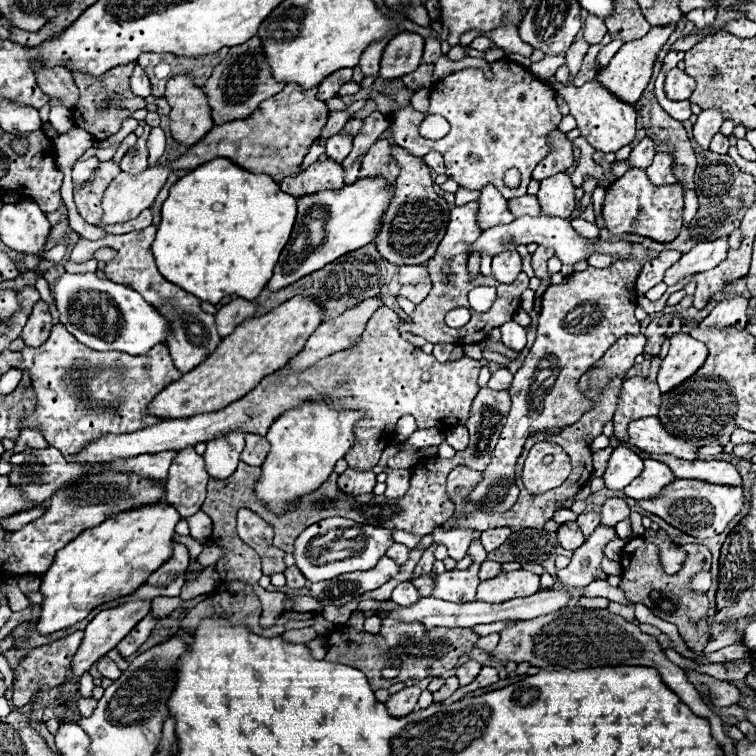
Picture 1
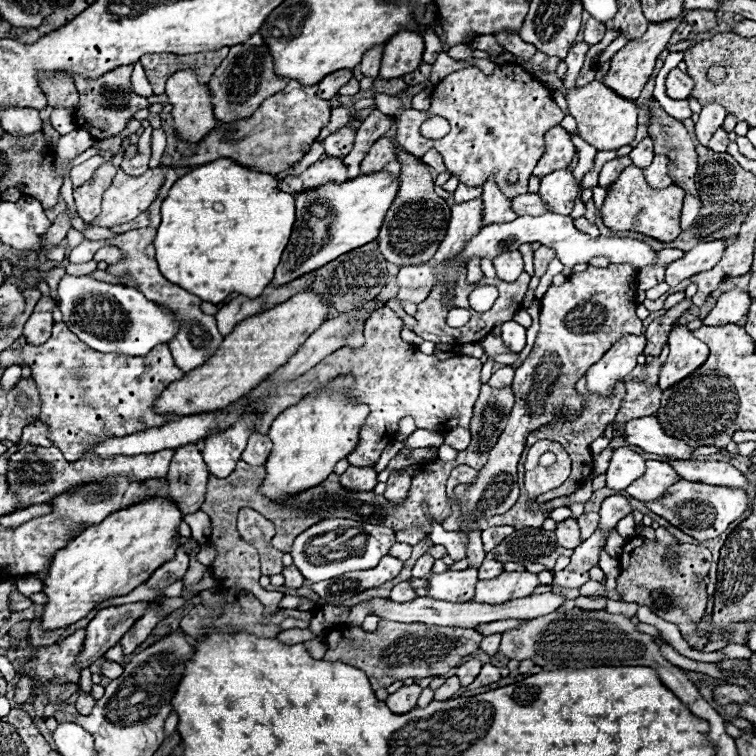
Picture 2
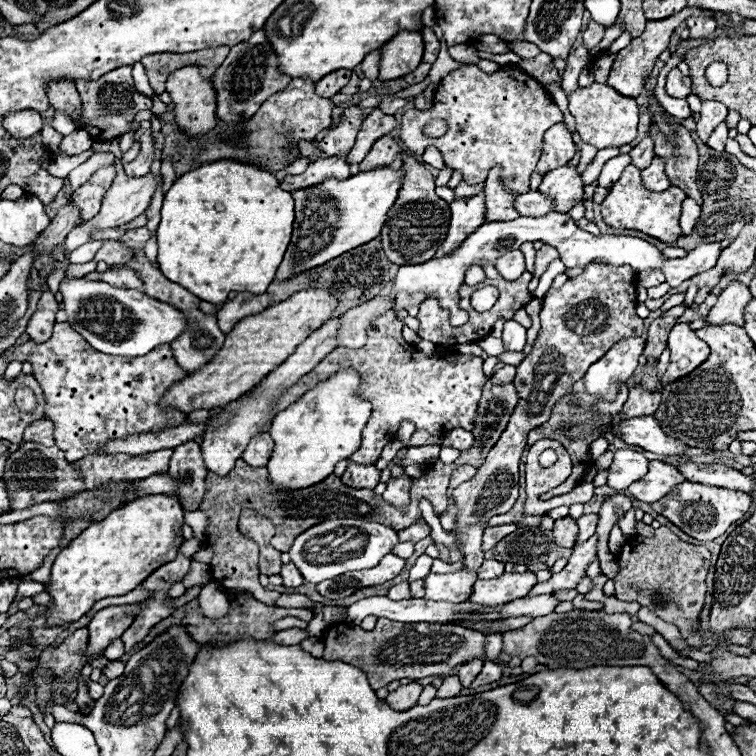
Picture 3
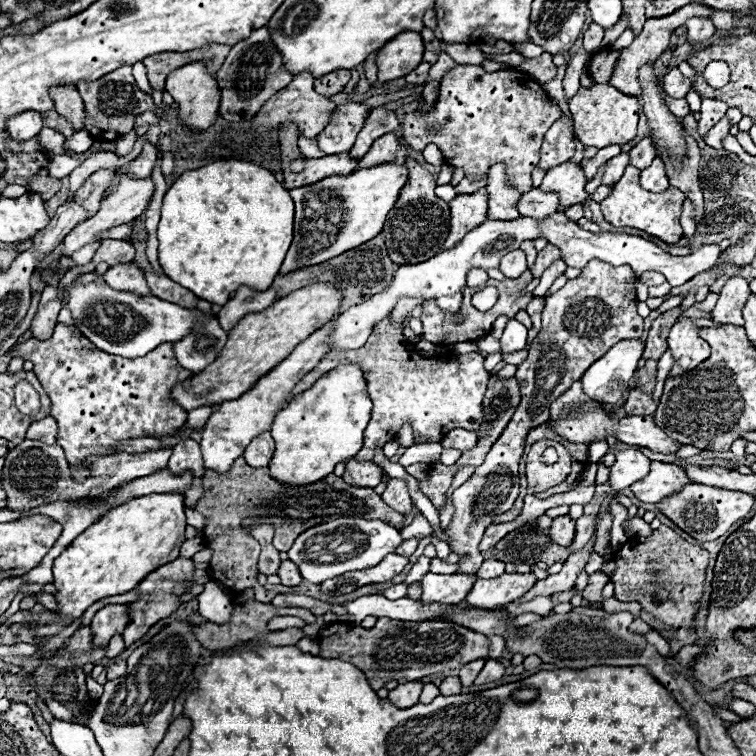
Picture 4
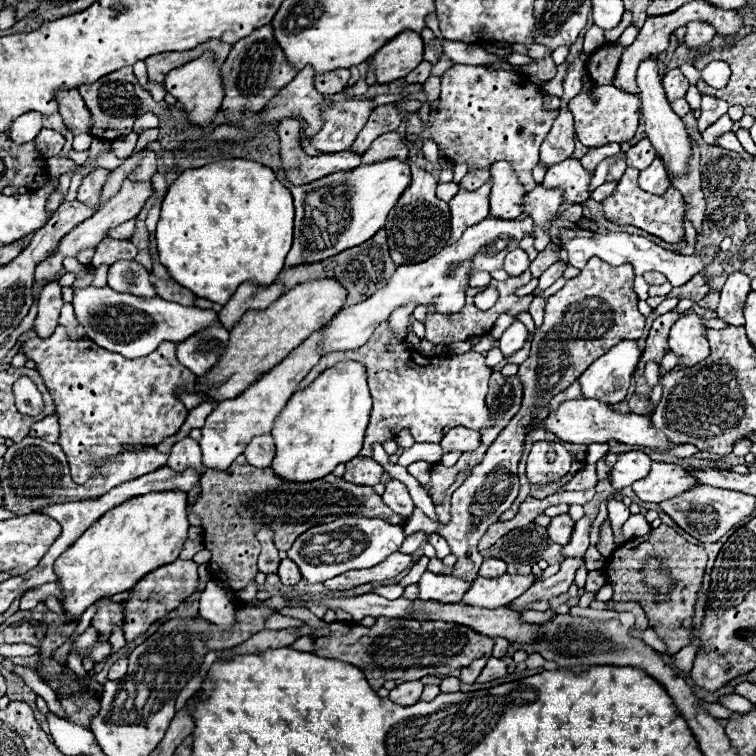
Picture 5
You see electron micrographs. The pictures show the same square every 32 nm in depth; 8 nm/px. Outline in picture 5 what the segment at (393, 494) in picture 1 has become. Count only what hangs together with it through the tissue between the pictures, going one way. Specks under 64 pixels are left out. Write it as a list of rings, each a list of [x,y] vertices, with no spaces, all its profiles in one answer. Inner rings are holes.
[[[390,480],[386,484],[386,490],[381,498],[393,512],[403,517],[409,517],[415,509],[407,487],[398,480]]]

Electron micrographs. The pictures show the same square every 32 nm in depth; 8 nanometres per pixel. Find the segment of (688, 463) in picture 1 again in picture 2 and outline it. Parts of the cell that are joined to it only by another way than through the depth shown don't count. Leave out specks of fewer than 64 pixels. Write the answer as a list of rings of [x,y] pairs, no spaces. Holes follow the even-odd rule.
[[[645,452],[642,455],[646,460],[660,460],[670,462],[684,480],[690,482],[704,482],[712,486],[726,486],[726,488],[740,488],[748,490],[748,480],[742,472],[738,472],[728,462],[694,462],[694,460],[671,460],[669,456],[660,456]]]

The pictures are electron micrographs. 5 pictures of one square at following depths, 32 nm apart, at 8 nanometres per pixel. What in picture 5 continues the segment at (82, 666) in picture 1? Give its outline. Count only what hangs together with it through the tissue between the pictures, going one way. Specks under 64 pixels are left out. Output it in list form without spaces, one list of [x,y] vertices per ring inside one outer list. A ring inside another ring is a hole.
[[[100,598],[98,602],[98,610],[96,616],[92,620],[92,626],[104,636],[108,638],[112,634],[112,626],[122,626],[124,624],[124,614],[118,602],[112,602],[110,598]]]

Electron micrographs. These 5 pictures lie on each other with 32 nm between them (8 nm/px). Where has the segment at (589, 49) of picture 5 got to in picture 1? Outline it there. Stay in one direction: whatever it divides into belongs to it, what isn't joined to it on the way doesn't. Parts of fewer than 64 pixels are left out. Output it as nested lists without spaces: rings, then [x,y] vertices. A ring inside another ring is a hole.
[[[592,14],[586,18],[584,30],[582,30],[586,42],[590,42],[590,44],[598,44],[598,42],[604,38],[606,32],[608,32],[608,30],[606,30],[606,26],[604,26],[604,20],[600,20],[600,18],[592,16]]]

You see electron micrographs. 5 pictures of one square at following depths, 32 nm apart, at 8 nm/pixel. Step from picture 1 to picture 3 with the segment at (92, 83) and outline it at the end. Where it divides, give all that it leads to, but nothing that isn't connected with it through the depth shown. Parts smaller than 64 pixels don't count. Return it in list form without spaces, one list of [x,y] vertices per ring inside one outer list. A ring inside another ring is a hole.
[[[122,66],[94,82],[76,82],[82,98],[82,128],[98,140],[112,140],[130,130],[134,116],[142,110],[152,110],[152,100],[136,92],[132,80],[132,66]]]

